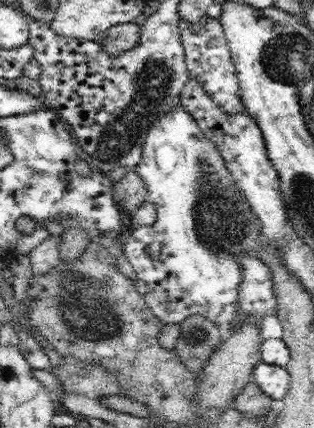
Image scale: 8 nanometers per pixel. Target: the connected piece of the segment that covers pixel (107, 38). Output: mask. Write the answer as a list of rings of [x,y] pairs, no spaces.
[[[135,22],[115,25],[97,34],[94,40],[109,53],[110,57],[119,56],[138,44],[140,27]]]

